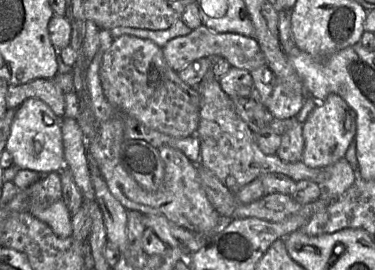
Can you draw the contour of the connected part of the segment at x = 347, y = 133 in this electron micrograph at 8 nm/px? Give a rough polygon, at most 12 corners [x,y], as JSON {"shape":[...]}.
{"shape":[[331,94],[303,122],[302,161],[327,167],[355,139],[357,115]]}

